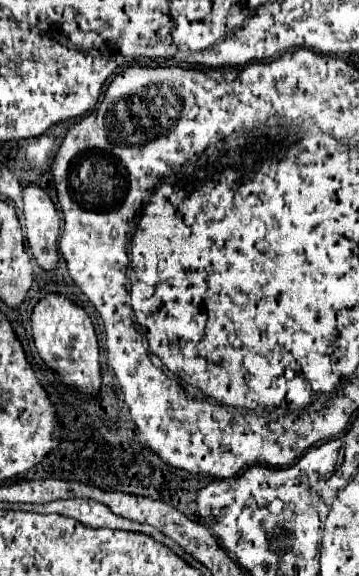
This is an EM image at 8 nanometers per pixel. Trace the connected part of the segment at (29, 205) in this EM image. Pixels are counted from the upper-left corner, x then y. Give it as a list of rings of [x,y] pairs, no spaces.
[[[29,183],[23,187],[25,229],[35,261],[45,269],[55,269],[59,261],[59,213],[45,189]]]

